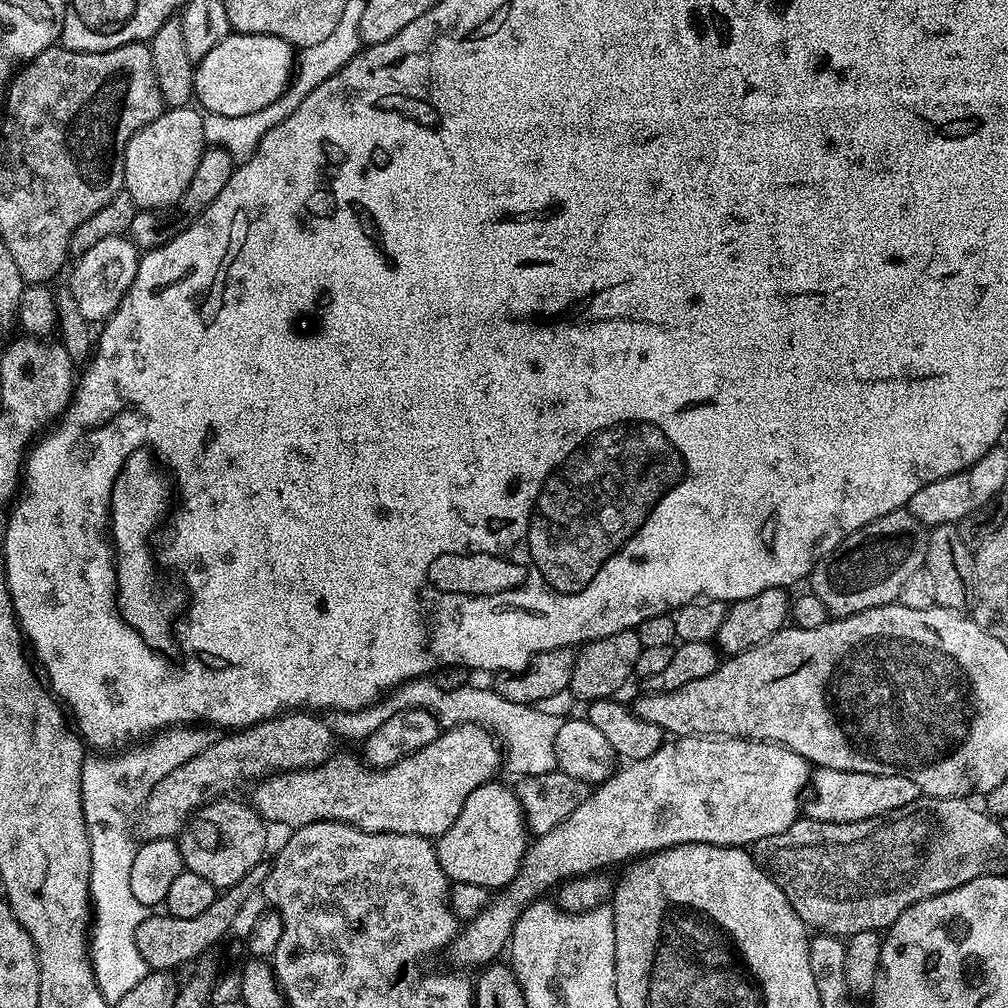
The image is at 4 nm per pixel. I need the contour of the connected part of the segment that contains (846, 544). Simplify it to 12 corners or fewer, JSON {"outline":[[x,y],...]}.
{"outline":[[904,508],[854,530],[811,570],[829,617],[898,601],[929,529]]}

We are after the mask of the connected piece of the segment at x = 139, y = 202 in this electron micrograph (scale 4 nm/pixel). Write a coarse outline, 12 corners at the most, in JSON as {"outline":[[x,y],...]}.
{"outline":[[168,108],[130,138],[123,191],[173,208],[205,147],[204,116]]}

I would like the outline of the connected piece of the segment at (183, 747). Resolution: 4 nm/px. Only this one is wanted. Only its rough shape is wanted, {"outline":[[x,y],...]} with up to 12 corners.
{"outline":[[166,728],[80,765],[90,959],[109,1005],[150,971],[134,934],[133,815],[170,770],[216,743]]}

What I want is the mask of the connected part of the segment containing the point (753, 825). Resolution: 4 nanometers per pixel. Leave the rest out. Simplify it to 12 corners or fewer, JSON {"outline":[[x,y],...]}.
{"outline":[[677,736],[536,836],[450,945],[499,961],[565,880],[679,844],[755,846],[801,819],[781,744]]}

